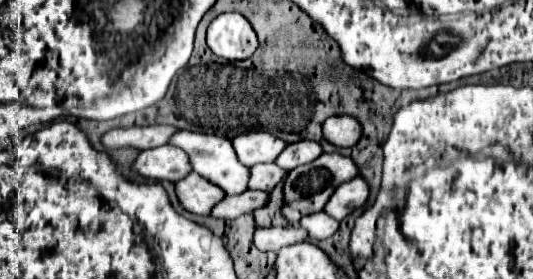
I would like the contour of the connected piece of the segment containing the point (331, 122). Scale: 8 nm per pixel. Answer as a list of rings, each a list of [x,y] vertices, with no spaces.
[[[331,116],[323,124],[323,136],[337,148],[349,148],[361,138],[361,126],[351,116]]]

